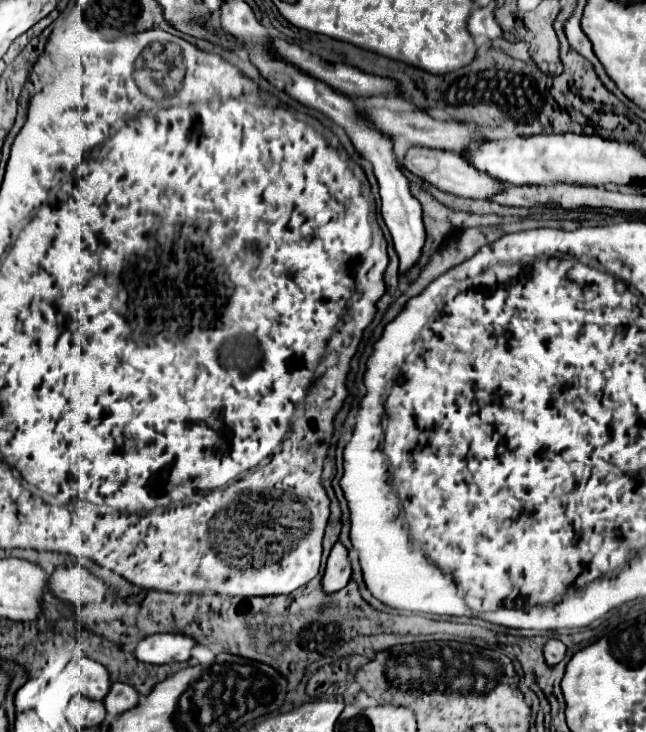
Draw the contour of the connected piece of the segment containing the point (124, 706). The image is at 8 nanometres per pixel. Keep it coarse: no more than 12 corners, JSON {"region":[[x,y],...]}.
{"region":[[114,682],[104,706],[120,714],[138,704],[130,684]]}

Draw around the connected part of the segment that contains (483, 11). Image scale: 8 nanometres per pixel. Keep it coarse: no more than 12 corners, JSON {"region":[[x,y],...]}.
{"region":[[494,2],[474,8],[468,30],[472,36],[498,38]]}

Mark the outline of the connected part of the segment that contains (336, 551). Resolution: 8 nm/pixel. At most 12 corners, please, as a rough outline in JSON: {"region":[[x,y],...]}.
{"region":[[336,542],[322,576],[324,592],[342,590],[352,578],[348,548]]}

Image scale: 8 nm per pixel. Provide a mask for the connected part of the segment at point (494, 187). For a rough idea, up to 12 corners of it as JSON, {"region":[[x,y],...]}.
{"region":[[410,148],[402,166],[436,188],[490,200],[510,184],[454,152]]}

